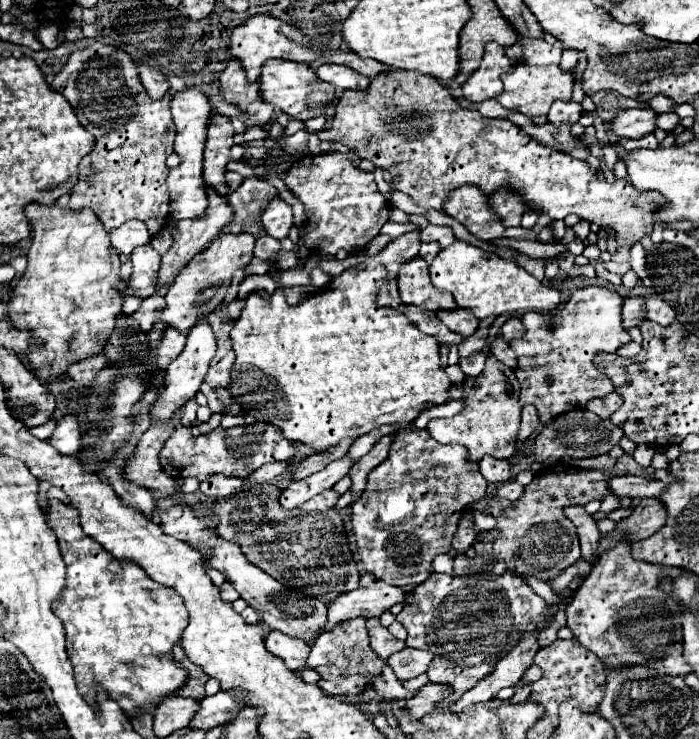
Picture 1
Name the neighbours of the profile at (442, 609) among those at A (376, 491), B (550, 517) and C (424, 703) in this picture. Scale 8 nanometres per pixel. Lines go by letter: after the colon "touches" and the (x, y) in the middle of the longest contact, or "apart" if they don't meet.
A: touches (421, 582)
B: touches (504, 572)
C: touches (443, 684)

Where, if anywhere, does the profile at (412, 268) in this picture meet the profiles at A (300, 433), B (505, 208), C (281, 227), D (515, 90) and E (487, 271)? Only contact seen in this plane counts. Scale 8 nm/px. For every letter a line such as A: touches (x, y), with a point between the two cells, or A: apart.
A: touches (402, 263)
B: apart
C: apart
D: apart
E: touches (440, 287)

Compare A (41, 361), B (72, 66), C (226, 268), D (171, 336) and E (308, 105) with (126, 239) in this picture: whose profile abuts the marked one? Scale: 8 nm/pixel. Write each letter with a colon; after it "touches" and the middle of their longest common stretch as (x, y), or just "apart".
A: touches (111, 243)
B: touches (137, 219)
C: apart
D: apart
E: apart

